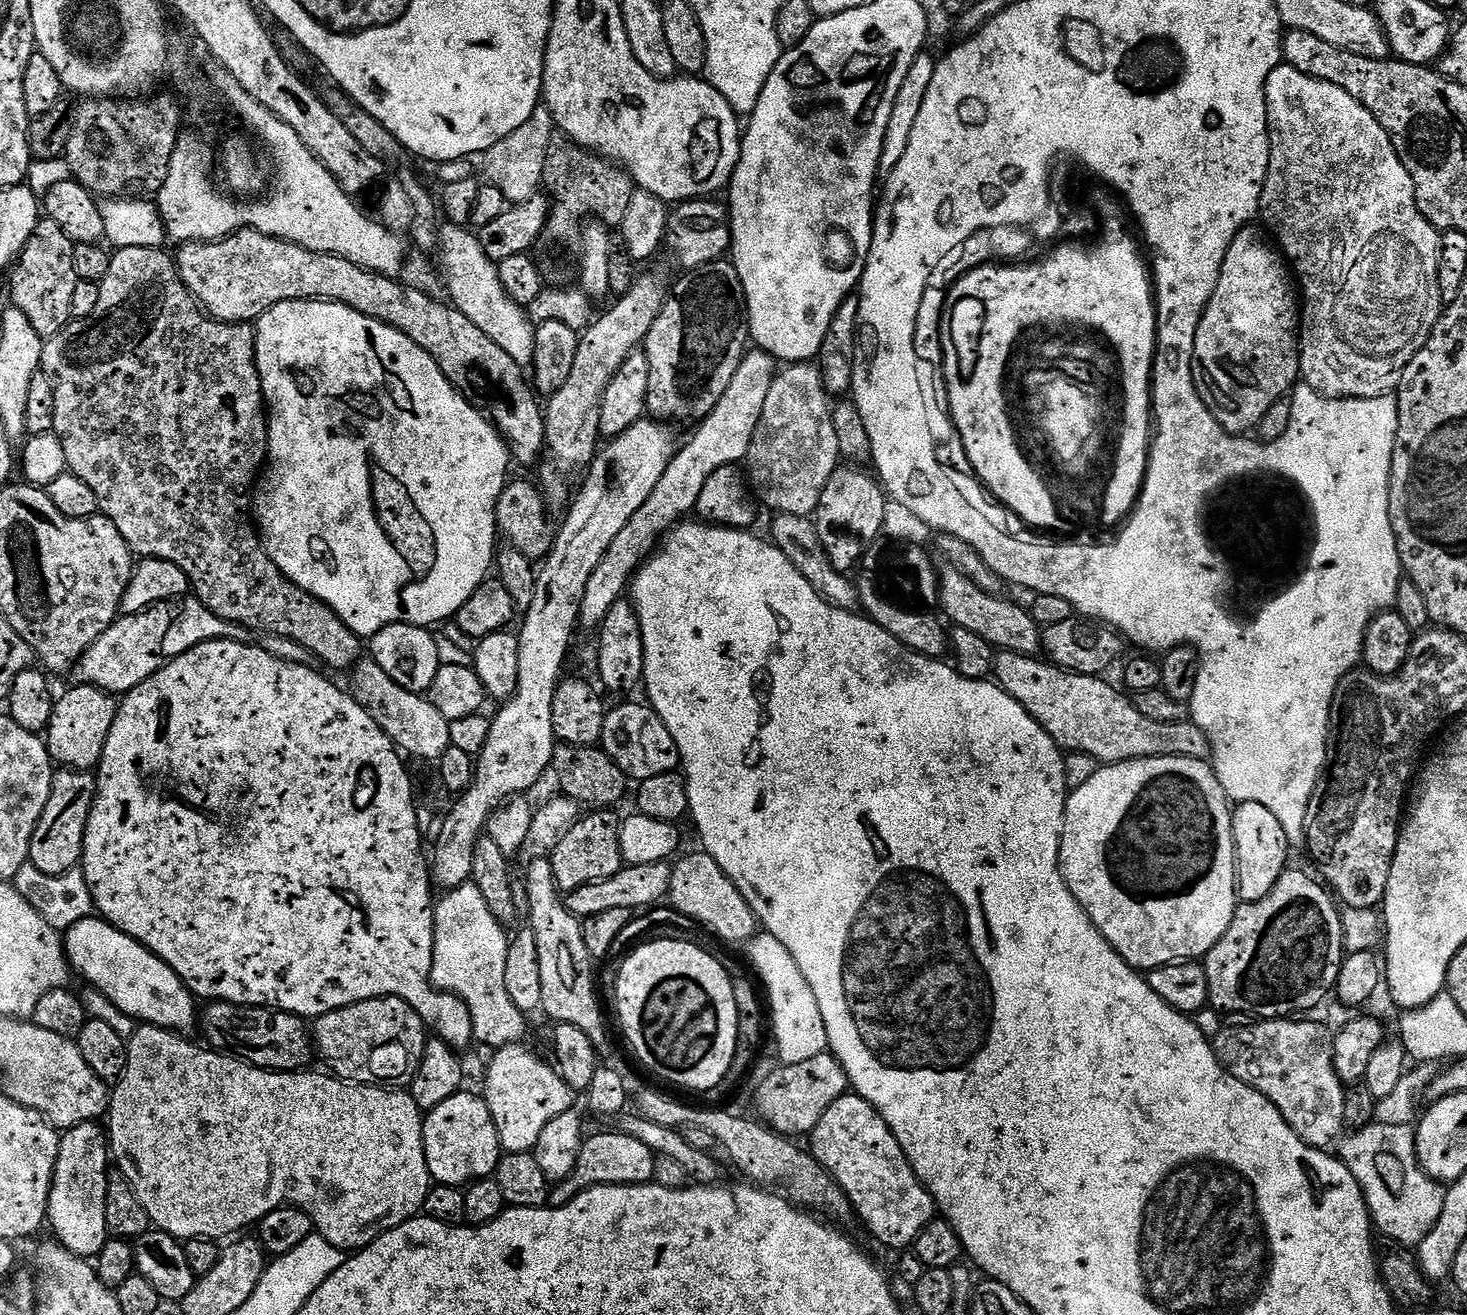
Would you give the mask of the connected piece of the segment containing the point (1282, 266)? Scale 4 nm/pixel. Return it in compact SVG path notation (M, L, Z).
M1252 226L1243 228L1234 238L1234 242L1230 242L1230 250L1226 250L1226 262L1222 262L1222 270L1218 274L1218 286L1202 314L1202 322L1198 326L1198 334L1194 338L1192 373L1196 389L1202 402L1206 402L1206 406L1214 414L1214 418L1218 418L1221 426L1229 430L1255 429L1260 423L1262 414L1266 414L1266 410L1270 410L1270 406L1274 406L1274 402L1285 399L1300 380L1300 313L1302 308L1298 303L1298 288L1292 285L1292 276L1288 273L1289 261L1271 243L1269 243L1270 245L1263 244L1256 237L1254 229L1255 227Z

